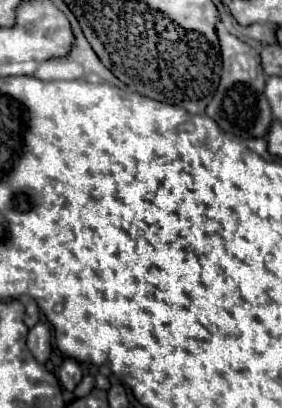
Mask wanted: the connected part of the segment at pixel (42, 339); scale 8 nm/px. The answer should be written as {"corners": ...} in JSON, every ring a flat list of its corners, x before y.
{"corners":[[38,323,36,327,30,329,28,333,28,349,30,353,34,353,38,363,46,363,50,359,52,353,52,345,50,345,50,327,46,323]]}

